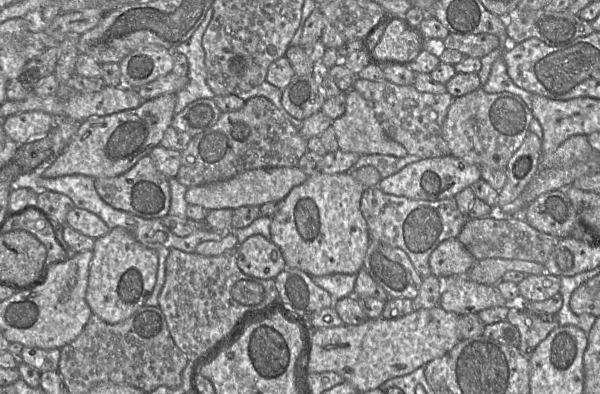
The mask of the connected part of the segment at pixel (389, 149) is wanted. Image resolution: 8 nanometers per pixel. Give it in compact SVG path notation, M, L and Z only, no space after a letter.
M353 87L352 90L347 90L346 92L345 113L332 121L331 128L336 135L339 149L344 152L353 152L360 156L381 154L399 158L408 155L407 150L400 143L387 136L378 121L374 110L369 106L365 98Z

